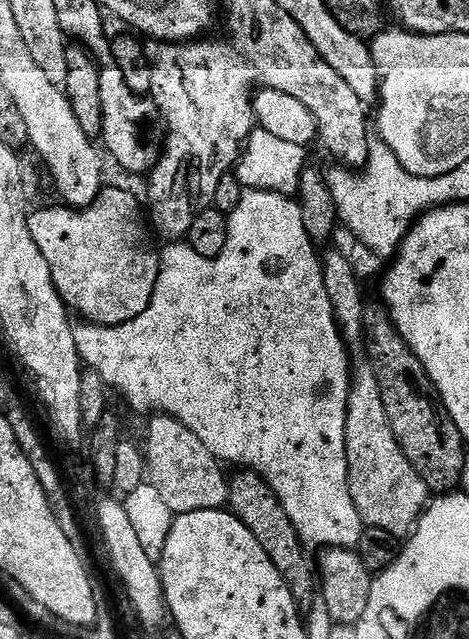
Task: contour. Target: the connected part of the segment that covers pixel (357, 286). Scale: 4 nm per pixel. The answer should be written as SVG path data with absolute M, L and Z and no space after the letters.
M330 250L324 254L322 271L324 289L328 292L328 300L332 300L332 312L336 316L338 330L346 342L354 365L346 425L348 484L352 492L352 504L356 504L356 512L360 512L366 526L384 528L384 532L392 532L392 536L402 540L413 534L432 492L426 487L424 480L420 480L416 468L408 464L408 456L404 456L392 432L388 412L384 412L380 380L376 380L374 367L365 355L368 299L362 295L362 282L358 279L353 264L338 250Z

